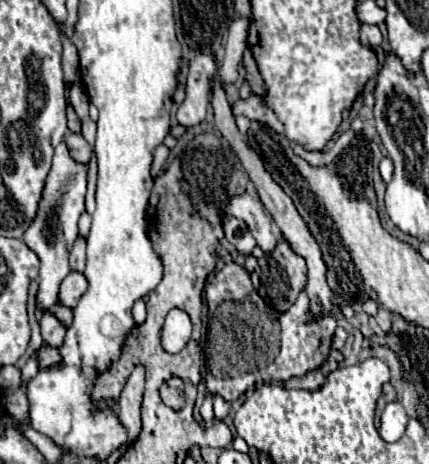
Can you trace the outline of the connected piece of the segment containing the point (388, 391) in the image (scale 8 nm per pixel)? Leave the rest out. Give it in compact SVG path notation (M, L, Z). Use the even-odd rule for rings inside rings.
M385 385L385 387L383 387L383 395L381 395L379 401L377 401L377 413L375 413L375 423L377 423L377 425L379 425L379 417L381 417L381 413L383 413L383 409L385 409L385 405L387 405L389 401L395 401L395 389L393 389L391 385Z

